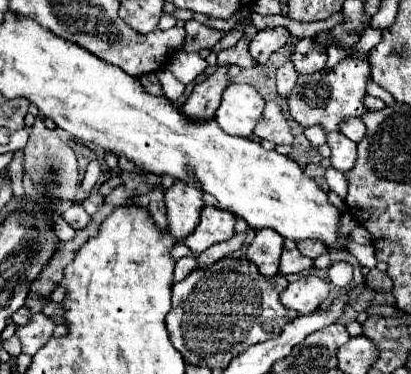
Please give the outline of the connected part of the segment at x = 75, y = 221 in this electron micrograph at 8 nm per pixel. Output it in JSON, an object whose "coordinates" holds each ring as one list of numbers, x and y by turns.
{"coordinates":[[71,205,71,207,63,207,61,217,73,227,73,229,83,229,85,225,89,225,91,215,85,213,85,209,81,209,81,205]]}

